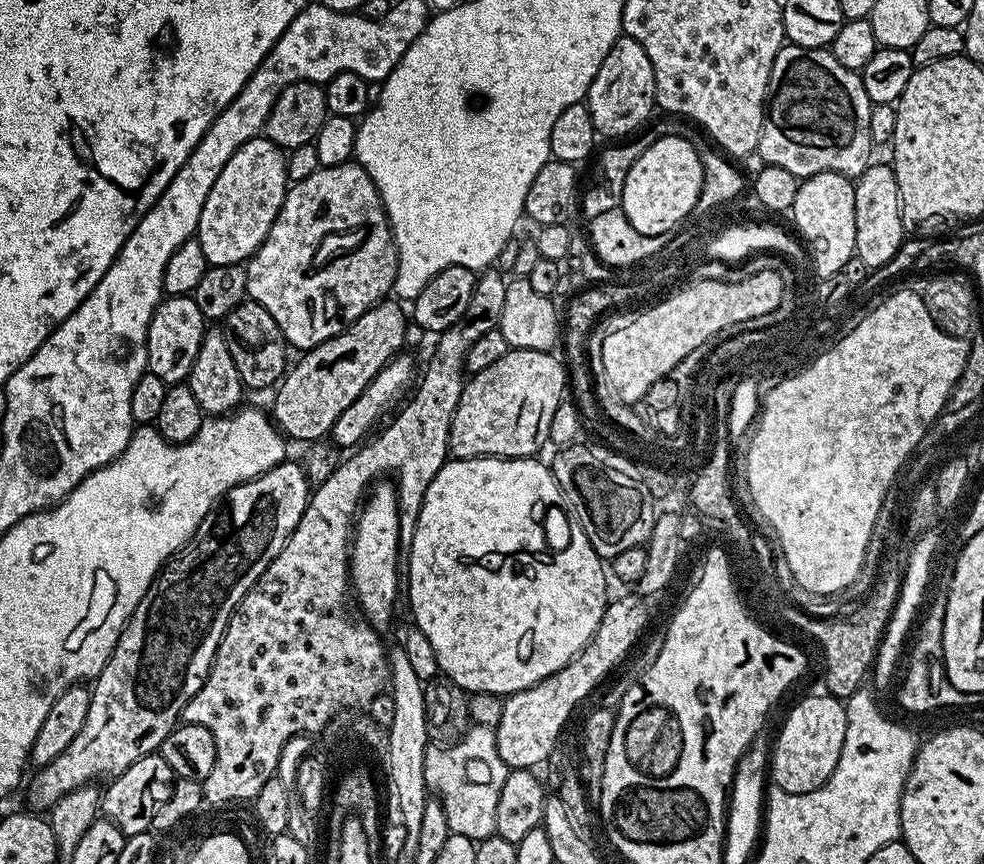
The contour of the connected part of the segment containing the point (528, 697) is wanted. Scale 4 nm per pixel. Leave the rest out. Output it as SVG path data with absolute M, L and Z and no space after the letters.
M620 596L617 600L615 597L605 608L604 617L600 619L592 640L562 670L550 674L545 680L526 690L511 693L505 699L502 722L498 722L494 731L498 754L509 769L532 770L537 767L535 764L542 763L555 750L556 739L559 738L564 723L571 718L572 711L607 678L608 671L632 647L632 651L637 647L638 641L645 635L648 608L639 600L641 597L636 596Z

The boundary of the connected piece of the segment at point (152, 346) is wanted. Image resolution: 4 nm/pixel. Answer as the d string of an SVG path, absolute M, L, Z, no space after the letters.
M191 295L168 296L161 299L150 318L150 326L148 327L148 337L146 338L146 346L148 347L147 371L162 378L162 382L167 385L185 383L194 366L194 358L198 358L198 346L202 346L205 331L204 315L202 310L198 310Z

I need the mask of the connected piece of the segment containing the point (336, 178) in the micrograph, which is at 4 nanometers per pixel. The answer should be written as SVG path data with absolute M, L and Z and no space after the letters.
M349 162L342 166L330 166L329 168L320 167L317 172L310 174L310 178L289 187L282 210L278 214L278 218L274 218L274 226L270 226L270 234L266 234L262 246L258 246L255 254L247 260L247 299L258 302L258 306L266 306L266 310L270 310L270 318L274 318L274 322L278 322L284 339L293 349L307 350L334 338L347 325L355 322L367 308L372 308L385 299L393 291L399 265L400 255L396 253L396 243L392 237L392 228L388 225L388 215L384 209L384 203L367 170L355 162Z

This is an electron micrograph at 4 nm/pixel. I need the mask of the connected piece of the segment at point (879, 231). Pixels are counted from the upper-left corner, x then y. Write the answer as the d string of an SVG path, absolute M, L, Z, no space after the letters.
M869 163L868 168L860 176L855 177L854 183L854 230L856 231L856 250L854 255L866 262L869 270L881 268L886 262L890 262L898 254L900 247L906 243L906 233L902 222L902 210L900 209L900 195L898 194L898 182L891 163Z

